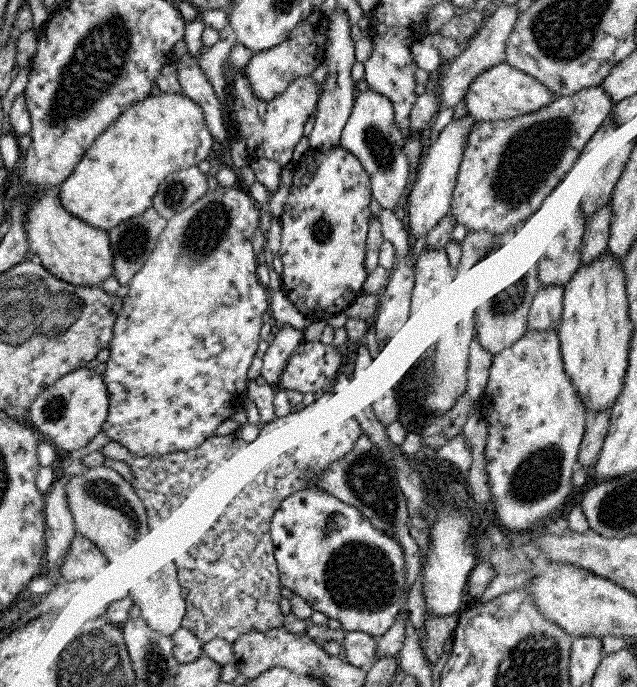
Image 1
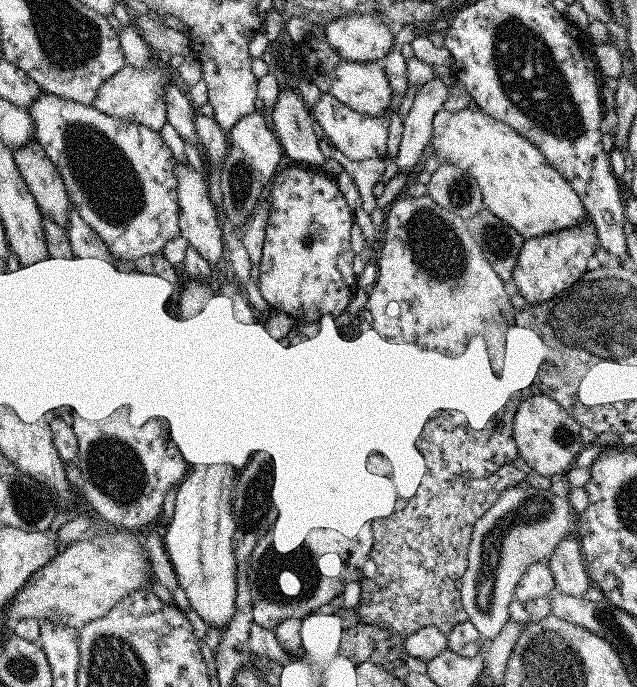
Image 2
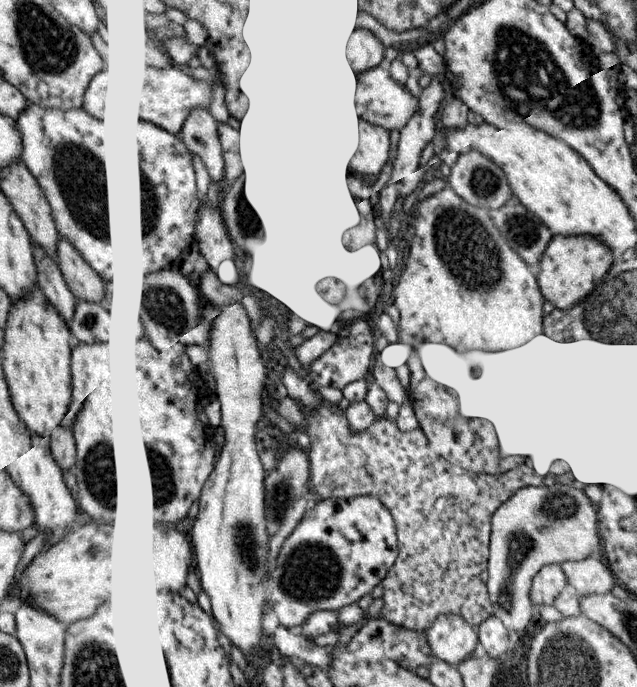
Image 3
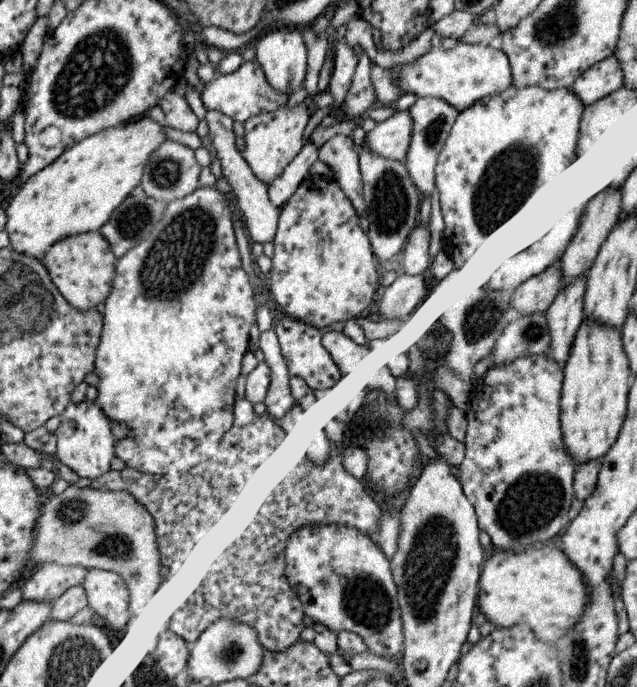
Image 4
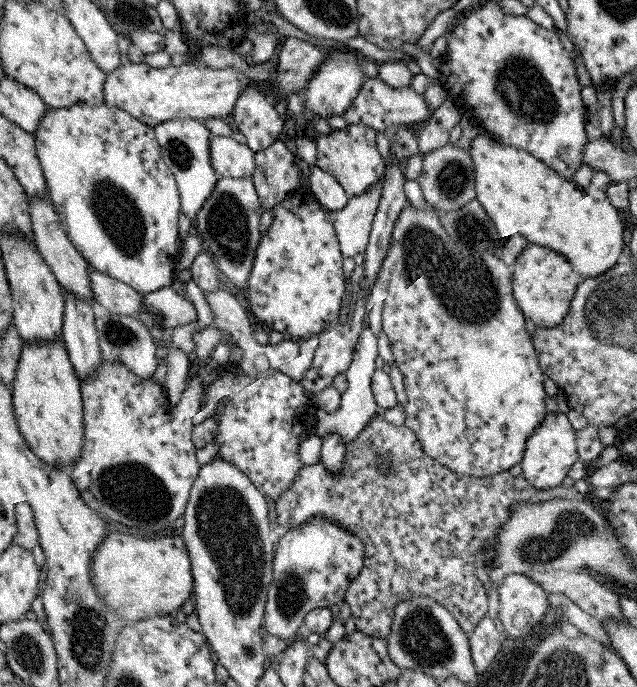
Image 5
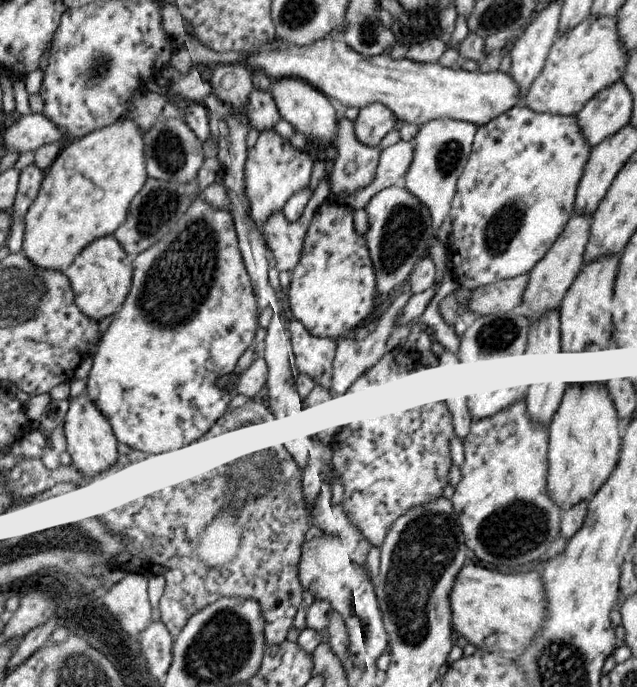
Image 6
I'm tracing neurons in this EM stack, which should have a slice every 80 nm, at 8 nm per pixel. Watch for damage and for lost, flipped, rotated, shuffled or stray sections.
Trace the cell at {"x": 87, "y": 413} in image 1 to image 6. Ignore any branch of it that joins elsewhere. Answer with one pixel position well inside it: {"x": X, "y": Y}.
{"x": 89, "y": 439}

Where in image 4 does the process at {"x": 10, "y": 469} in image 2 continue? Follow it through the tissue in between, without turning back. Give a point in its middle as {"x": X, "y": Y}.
{"x": 631, "y": 540}

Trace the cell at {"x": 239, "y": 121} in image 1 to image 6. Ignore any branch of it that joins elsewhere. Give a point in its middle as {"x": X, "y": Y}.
{"x": 274, "y": 171}

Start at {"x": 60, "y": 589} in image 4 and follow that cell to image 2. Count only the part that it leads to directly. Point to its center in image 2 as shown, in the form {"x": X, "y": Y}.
{"x": 570, "y": 577}

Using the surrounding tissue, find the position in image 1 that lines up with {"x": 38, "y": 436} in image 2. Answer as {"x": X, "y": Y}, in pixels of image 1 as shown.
{"x": 613, "y": 453}

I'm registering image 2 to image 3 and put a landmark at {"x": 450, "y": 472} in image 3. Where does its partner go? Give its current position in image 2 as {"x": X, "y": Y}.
{"x": 431, "y": 478}

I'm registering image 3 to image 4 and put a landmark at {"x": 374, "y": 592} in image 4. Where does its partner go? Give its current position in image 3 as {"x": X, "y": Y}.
{"x": 302, "y": 569}

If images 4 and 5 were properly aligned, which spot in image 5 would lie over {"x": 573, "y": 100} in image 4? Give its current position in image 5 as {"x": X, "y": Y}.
{"x": 41, "y": 117}

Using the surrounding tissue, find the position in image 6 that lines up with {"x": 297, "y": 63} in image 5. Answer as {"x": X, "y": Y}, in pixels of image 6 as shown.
{"x": 332, "y": 65}

